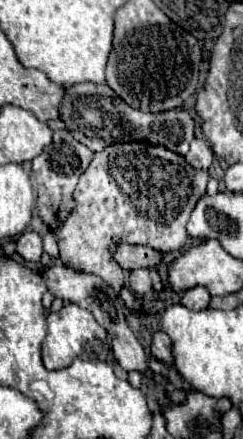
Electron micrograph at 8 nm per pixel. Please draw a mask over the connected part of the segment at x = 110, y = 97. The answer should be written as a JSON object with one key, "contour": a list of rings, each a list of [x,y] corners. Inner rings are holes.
{"contour":[[[79,83],[73,87],[65,87],[65,95],[59,105],[59,119],[77,137],[77,141],[97,153],[115,143],[145,143],[161,145],[185,157],[189,151],[189,143],[195,137],[195,119],[185,109],[171,109],[165,113],[143,113],[139,109],[129,107],[121,97],[113,93],[109,85],[95,83]]]}

